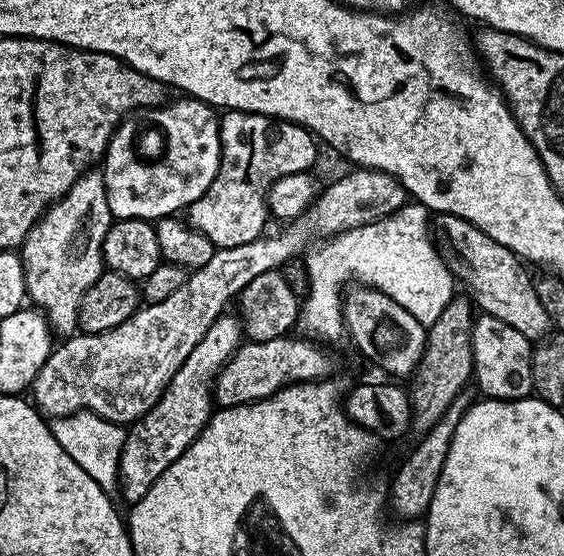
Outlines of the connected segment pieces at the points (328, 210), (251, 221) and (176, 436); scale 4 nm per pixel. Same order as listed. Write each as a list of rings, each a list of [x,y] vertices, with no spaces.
[[[357,167],[352,173],[340,177],[328,188],[321,189],[313,204],[302,215],[289,221],[280,231],[273,233],[280,240],[280,265],[288,259],[301,257],[319,240],[331,239],[338,233],[372,224],[376,220],[391,216],[407,203],[408,195],[396,177],[384,171]]]
[[[225,111],[220,116],[220,169],[214,182],[210,182],[206,194],[202,194],[202,198],[198,198],[187,208],[187,223],[194,230],[206,234],[206,238],[210,238],[216,249],[246,246],[246,242],[254,242],[263,237],[266,232],[264,227],[270,224],[268,187],[283,176],[309,171],[316,160],[316,144],[318,145],[317,137],[301,124],[275,120],[272,116],[253,112]]]
[[[220,315],[211,326],[202,334],[202,342],[190,350],[186,362],[178,366],[178,374],[170,378],[166,390],[142,414],[132,421],[124,437],[122,454],[120,455],[120,482],[119,495],[124,495],[129,500],[129,505],[134,506],[150,490],[150,486],[182,454],[191,446],[200,431],[208,425],[208,419],[214,411],[212,399],[212,386],[215,384],[222,366],[236,353],[242,343],[242,325],[239,315]]]

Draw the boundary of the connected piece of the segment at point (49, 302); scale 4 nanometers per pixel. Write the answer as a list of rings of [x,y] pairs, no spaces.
[[[89,170],[72,183],[66,195],[61,196],[56,203],[48,207],[47,212],[28,232],[28,237],[22,245],[26,296],[39,311],[44,313],[53,337],[67,338],[77,335],[78,310],[82,302],[82,294],[86,294],[86,290],[94,286],[100,273],[105,271],[102,242],[106,238],[108,227],[113,222],[114,217],[106,199],[104,177],[99,171]]]

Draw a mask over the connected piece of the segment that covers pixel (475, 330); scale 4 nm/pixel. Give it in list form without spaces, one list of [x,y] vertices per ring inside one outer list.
[[[477,315],[472,322],[472,374],[474,384],[480,387],[479,395],[489,400],[525,400],[533,395],[532,390],[532,350],[533,341],[527,340],[514,326],[506,326],[499,318]]]

